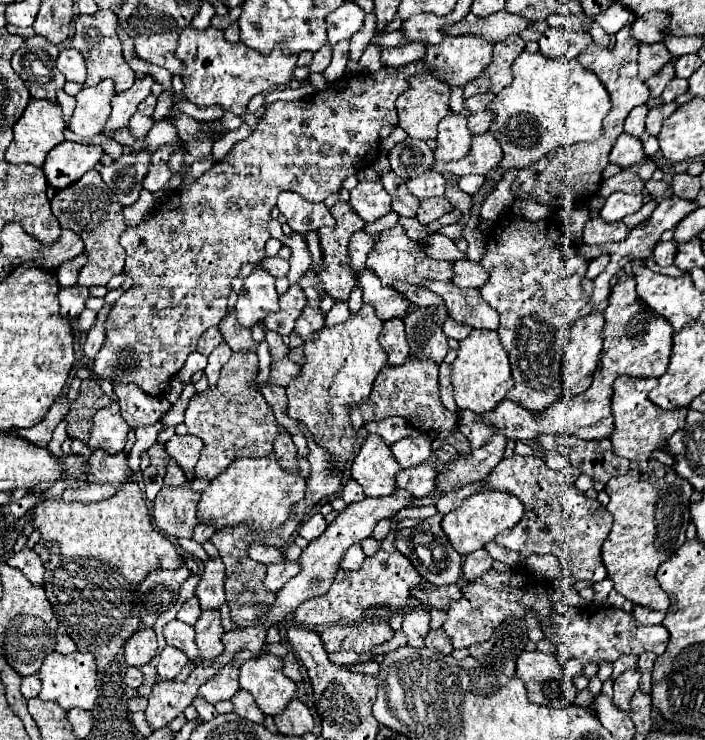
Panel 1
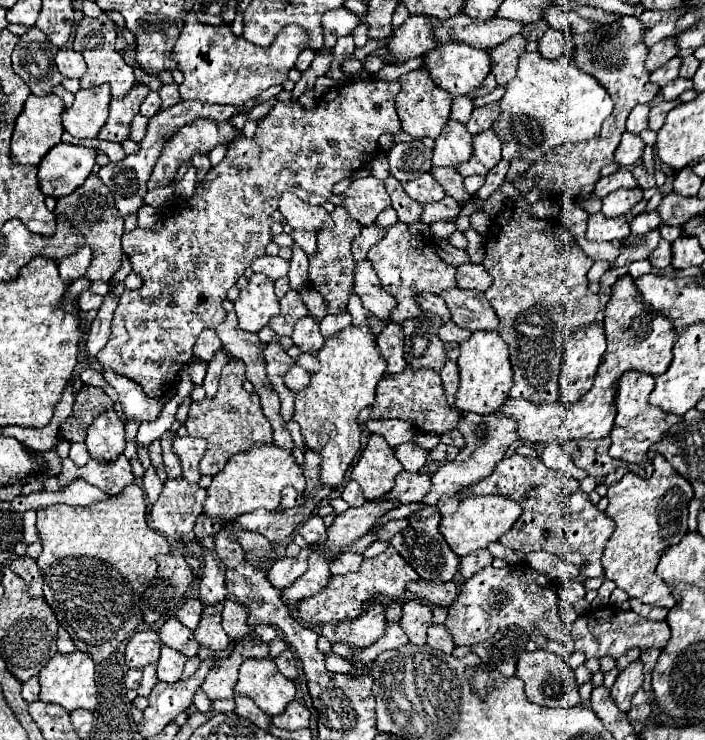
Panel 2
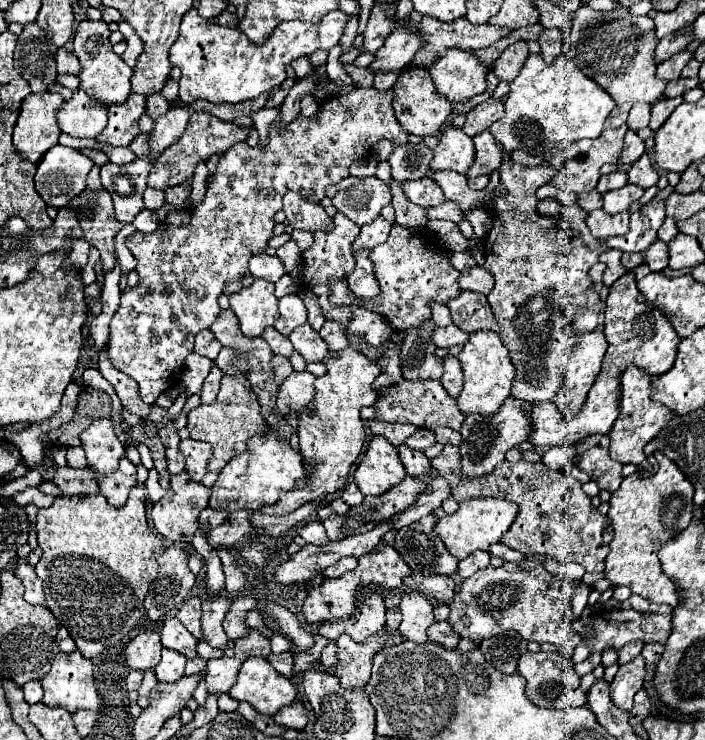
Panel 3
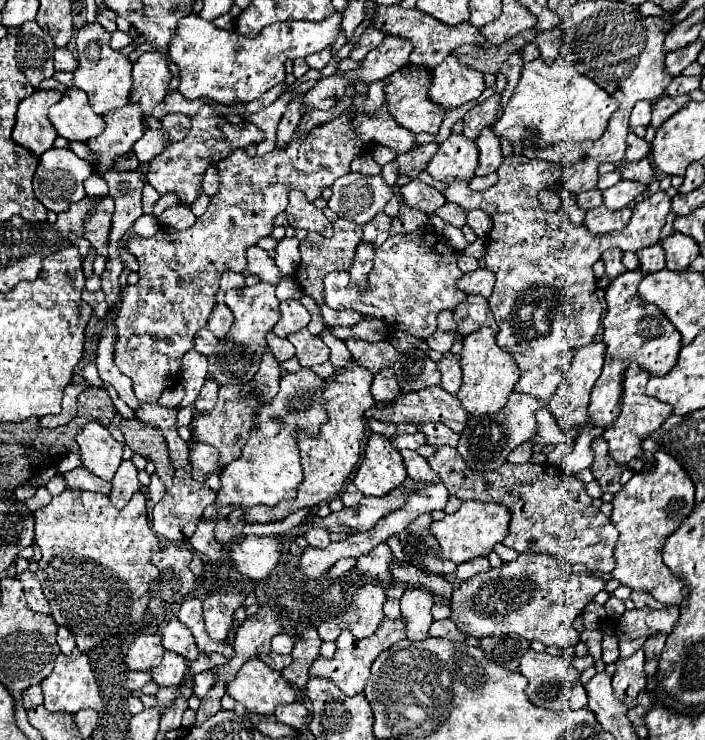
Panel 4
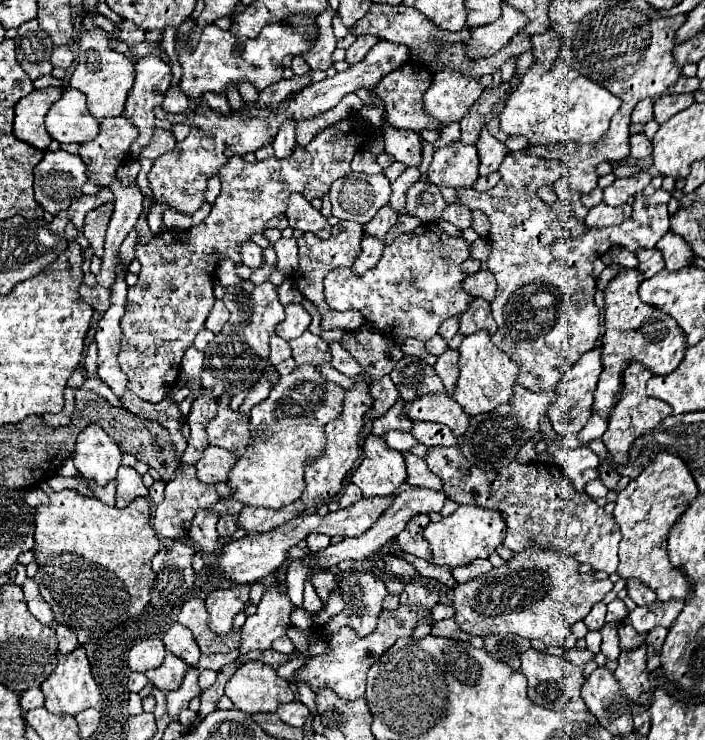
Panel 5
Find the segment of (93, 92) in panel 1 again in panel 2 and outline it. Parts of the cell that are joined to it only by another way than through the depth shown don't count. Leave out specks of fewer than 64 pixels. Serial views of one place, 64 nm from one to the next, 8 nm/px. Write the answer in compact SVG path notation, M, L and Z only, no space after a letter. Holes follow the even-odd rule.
M100 84L90 90L78 90L70 110L64 110L64 130L76 138L96 138L108 118L110 86Z

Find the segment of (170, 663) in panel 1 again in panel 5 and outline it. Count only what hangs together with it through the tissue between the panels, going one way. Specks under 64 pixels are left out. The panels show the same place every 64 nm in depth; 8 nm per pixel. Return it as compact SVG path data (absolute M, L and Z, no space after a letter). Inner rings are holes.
M168 652L162 666L154 668L154 670L148 670L146 676L148 676L152 686L156 686L164 692L170 692L170 690L176 690L182 684L182 678L184 678L186 670L188 670L188 664L184 664L184 660L180 660L172 652Z

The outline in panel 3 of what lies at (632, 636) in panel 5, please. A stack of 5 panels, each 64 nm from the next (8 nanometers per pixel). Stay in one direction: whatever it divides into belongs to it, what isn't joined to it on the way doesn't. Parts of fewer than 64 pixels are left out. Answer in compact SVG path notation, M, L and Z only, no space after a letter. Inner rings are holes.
M626 644L626 646L618 652L618 654L620 654L618 664L628 664L630 660L634 660L634 658L640 654L642 646L644 646L644 644Z

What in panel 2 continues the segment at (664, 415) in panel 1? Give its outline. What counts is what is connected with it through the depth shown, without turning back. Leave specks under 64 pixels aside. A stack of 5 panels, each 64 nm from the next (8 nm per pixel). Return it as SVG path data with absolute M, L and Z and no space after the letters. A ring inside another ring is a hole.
M624 372L622 378L618 380L618 392L616 392L616 420L614 428L610 432L612 446L610 446L610 456L626 460L630 464L644 464L648 448L656 444L662 434L666 434L676 422L680 422L682 416L668 414L658 406L652 406L648 402L648 386L652 386L652 380L648 376L642 376L640 372Z

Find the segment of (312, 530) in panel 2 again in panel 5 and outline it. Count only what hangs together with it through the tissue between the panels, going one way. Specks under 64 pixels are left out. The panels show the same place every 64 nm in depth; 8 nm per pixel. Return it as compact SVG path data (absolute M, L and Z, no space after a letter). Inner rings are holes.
M312 532L312 534L306 538L306 544L308 544L308 552L320 552L320 550L328 548L328 544L330 544L330 536Z

